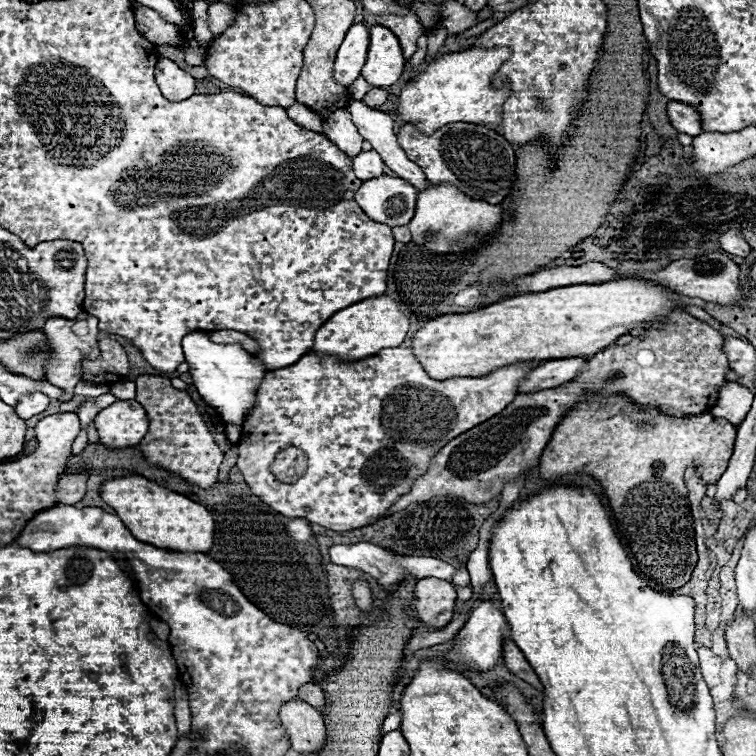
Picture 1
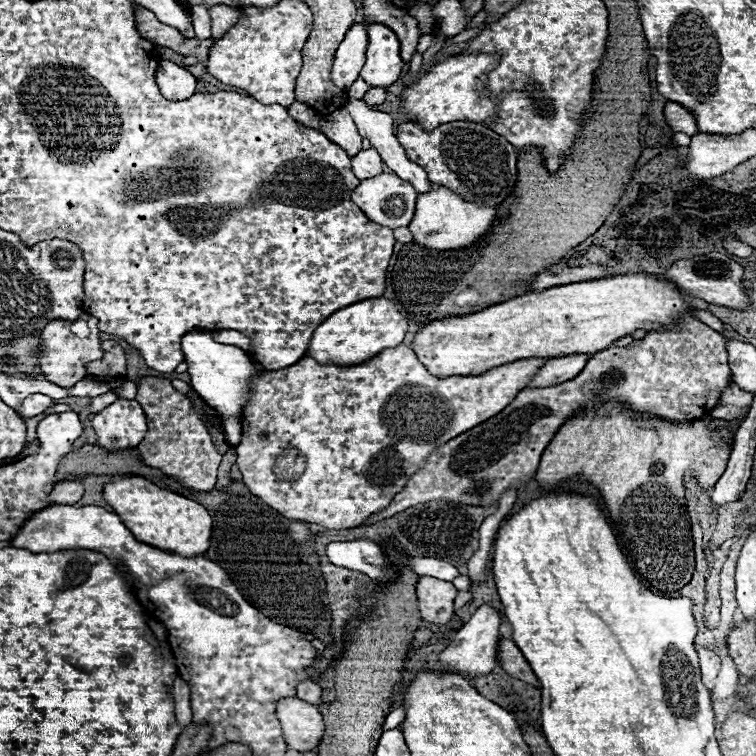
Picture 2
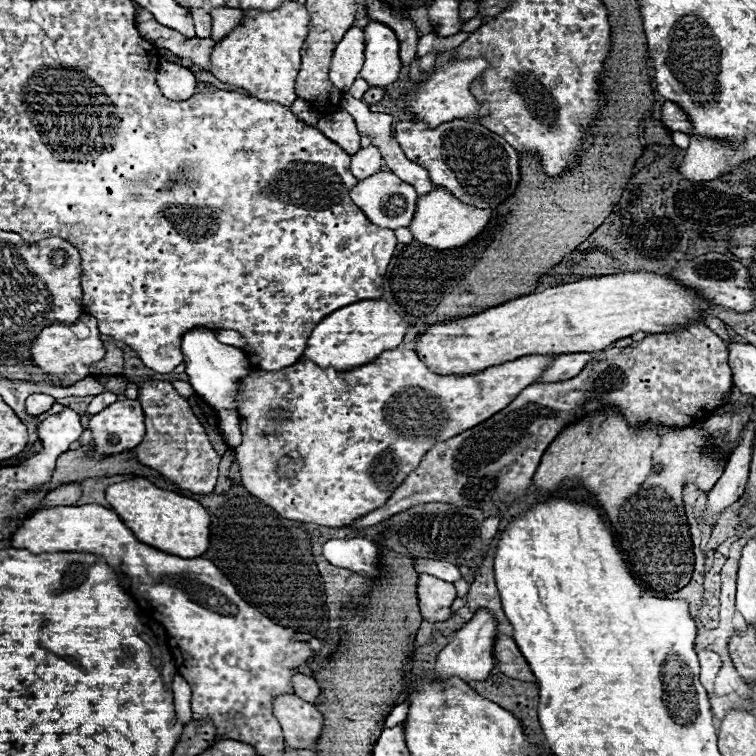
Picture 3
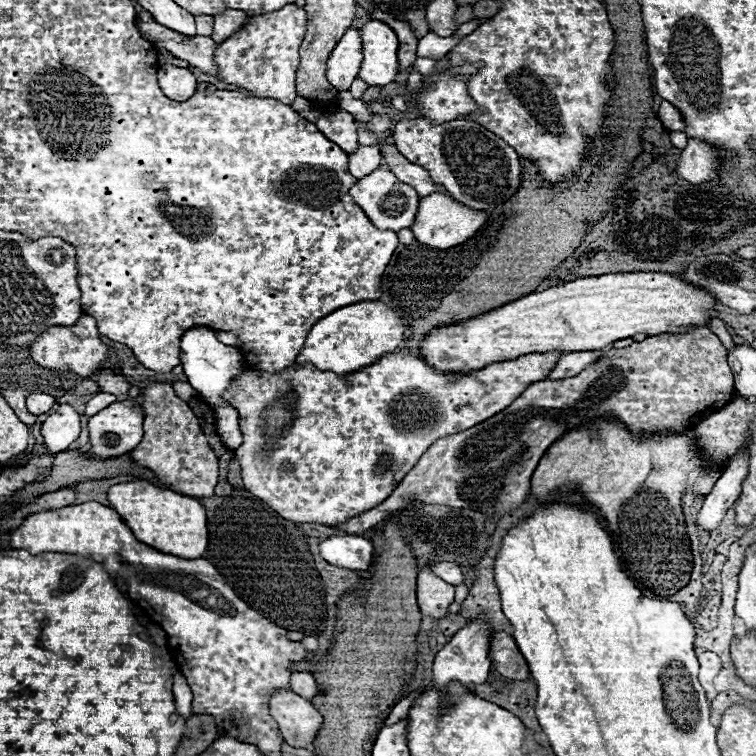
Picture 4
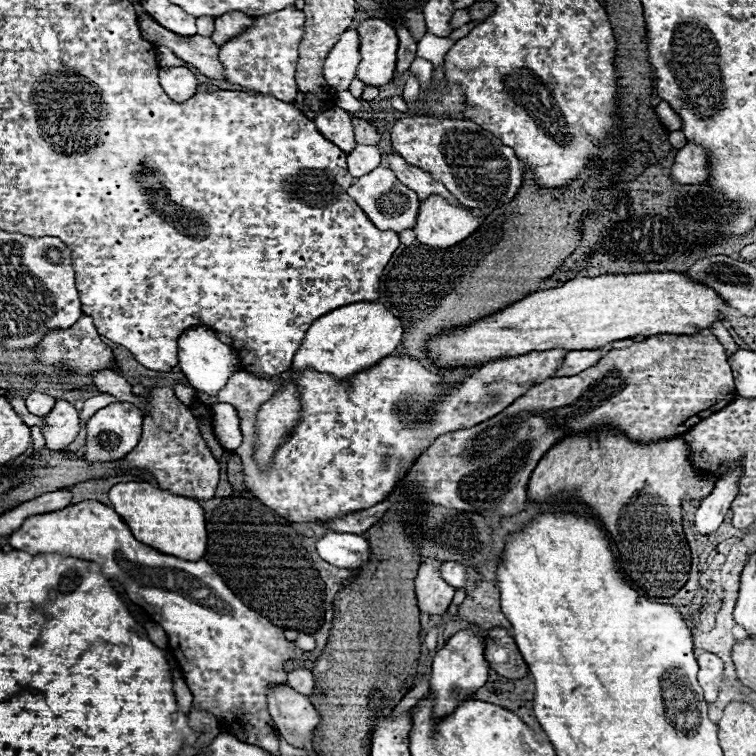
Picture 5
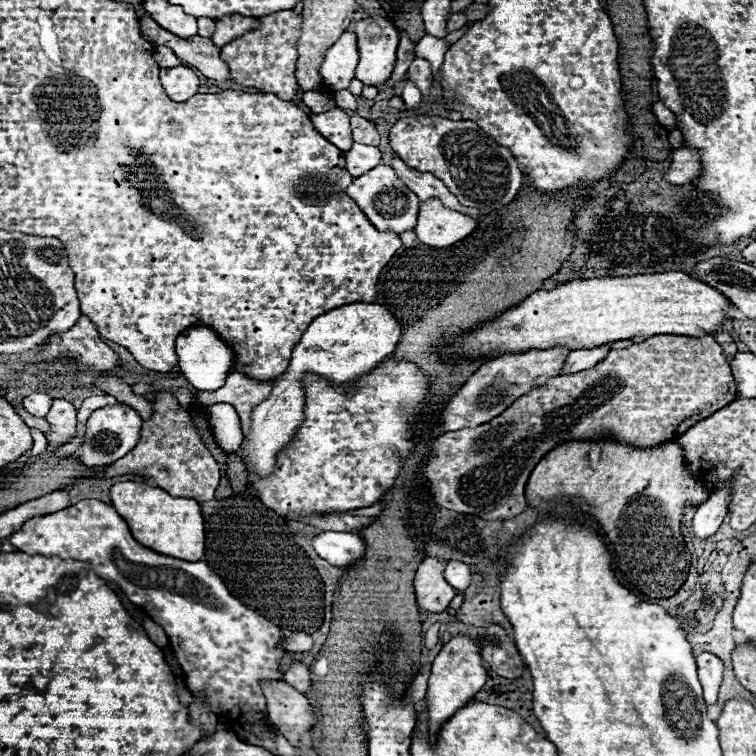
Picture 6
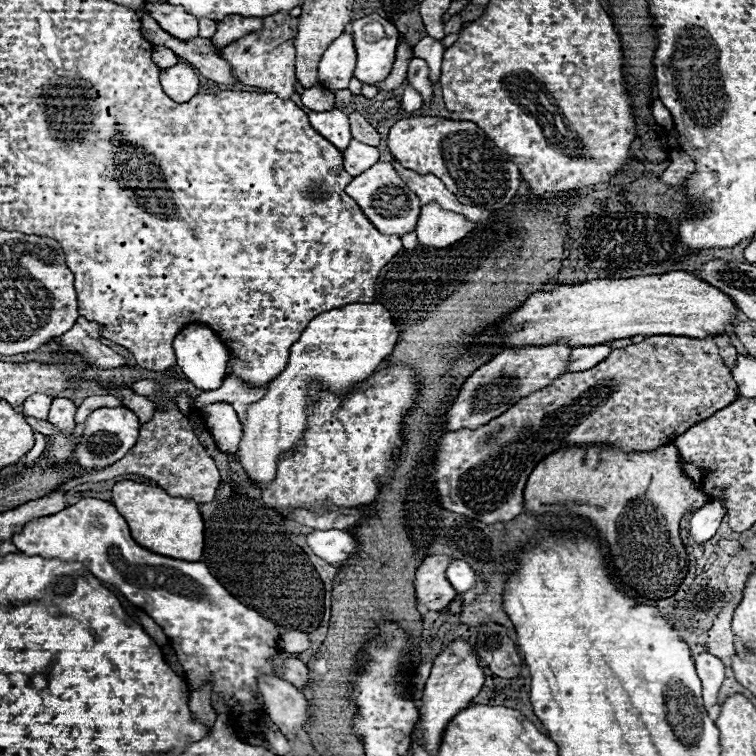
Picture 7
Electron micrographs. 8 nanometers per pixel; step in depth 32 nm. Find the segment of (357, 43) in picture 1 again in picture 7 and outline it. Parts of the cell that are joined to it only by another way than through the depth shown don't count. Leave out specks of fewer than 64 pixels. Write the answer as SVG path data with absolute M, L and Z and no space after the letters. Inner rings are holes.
M342 34L324 52L318 64L318 82L332 92L344 90L352 78L354 64L354 40L350 34Z

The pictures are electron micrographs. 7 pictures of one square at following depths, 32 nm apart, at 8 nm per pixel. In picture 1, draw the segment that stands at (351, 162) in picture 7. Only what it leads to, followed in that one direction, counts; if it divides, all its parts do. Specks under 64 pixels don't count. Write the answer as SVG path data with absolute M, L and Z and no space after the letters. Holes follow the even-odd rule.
M374 150L360 152L356 158L352 158L352 166L354 166L354 174L360 180L370 180L374 176L384 174L384 162L378 156L378 152L374 152Z

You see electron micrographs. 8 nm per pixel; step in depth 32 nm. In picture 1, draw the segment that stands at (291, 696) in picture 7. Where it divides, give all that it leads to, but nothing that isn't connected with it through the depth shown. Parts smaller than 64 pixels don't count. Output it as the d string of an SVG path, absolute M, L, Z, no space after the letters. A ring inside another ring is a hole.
M288 700L280 708L280 720L288 734L290 748L296 752L320 752L326 740L326 728L322 714L302 702L302 700Z

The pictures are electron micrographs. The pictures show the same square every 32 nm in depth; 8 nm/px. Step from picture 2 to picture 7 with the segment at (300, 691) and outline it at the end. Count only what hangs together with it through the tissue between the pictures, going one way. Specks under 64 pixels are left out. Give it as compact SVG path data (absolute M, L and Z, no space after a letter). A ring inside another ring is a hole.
M286 658L282 664L282 678L286 678L290 684L294 684L296 688L304 688L306 680L308 680L308 668L302 664L300 658Z

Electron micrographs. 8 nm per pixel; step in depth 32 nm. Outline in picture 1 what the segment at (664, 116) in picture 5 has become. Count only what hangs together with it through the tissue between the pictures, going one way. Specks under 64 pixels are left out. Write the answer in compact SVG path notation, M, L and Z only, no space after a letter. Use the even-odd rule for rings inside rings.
M668 102L666 114L668 114L670 124L678 132L684 132L684 134L690 134L690 136L698 136L702 132L700 116L692 106L686 106L682 102Z

